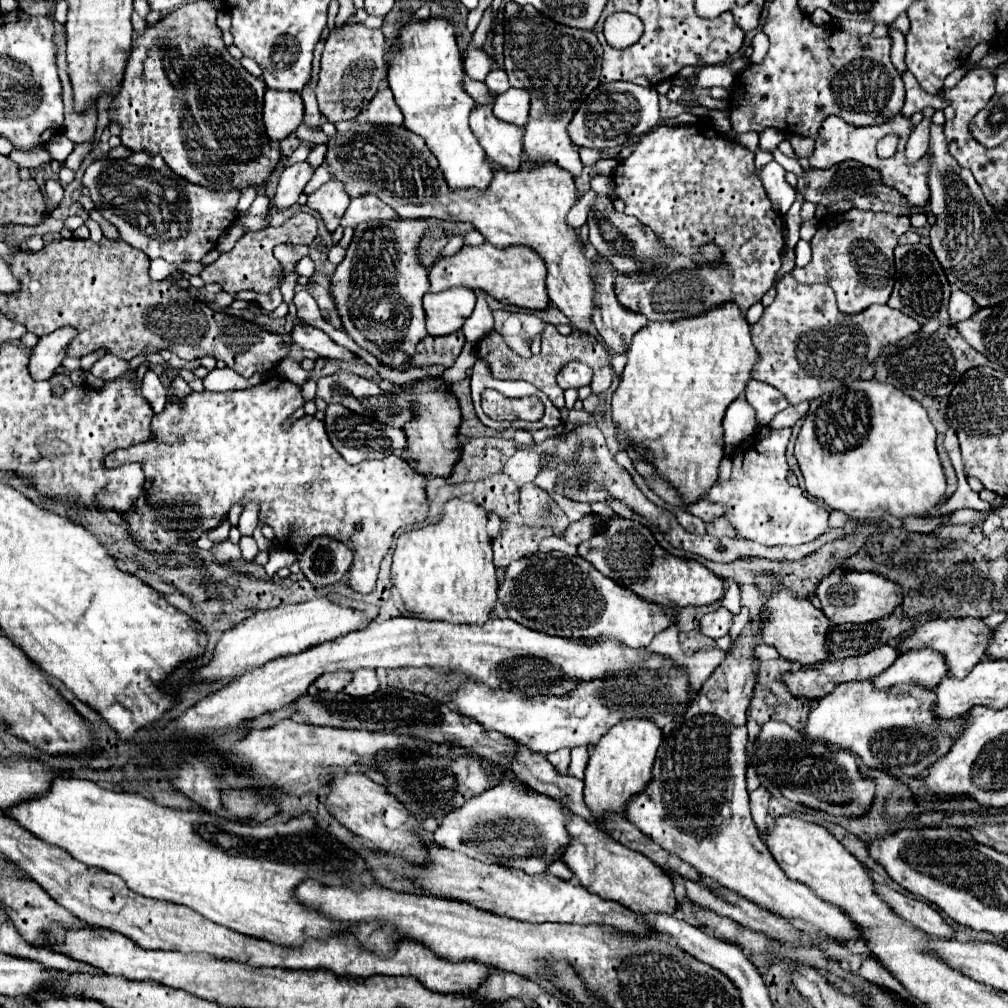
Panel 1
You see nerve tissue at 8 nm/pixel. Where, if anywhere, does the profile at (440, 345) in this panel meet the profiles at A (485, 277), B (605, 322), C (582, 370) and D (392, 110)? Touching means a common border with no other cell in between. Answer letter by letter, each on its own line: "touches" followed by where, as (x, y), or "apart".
A: apart
B: apart
C: apart
D: apart

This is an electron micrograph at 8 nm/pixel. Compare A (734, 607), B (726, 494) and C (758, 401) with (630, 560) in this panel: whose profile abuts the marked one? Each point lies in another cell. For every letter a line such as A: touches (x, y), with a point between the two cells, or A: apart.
A: touches (724, 589)
B: apart
C: apart

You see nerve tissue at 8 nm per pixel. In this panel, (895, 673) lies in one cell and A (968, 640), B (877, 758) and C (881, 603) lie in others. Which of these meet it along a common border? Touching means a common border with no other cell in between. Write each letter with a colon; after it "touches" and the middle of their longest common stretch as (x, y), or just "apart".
A: touches (931, 649)
B: touches (900, 683)
C: apart

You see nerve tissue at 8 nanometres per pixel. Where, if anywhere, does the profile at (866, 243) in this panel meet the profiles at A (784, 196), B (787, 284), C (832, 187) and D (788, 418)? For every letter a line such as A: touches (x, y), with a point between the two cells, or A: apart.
A: apart
B: touches (818, 282)
C: touches (880, 211)
D: apart

